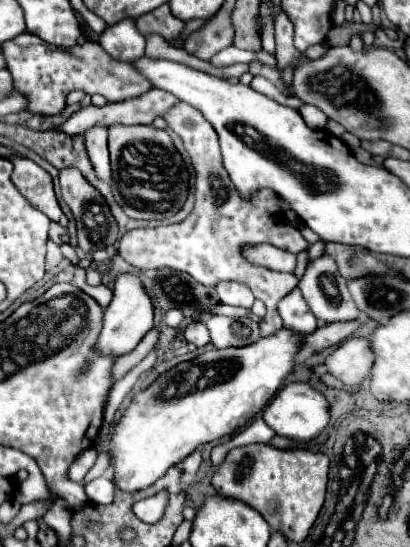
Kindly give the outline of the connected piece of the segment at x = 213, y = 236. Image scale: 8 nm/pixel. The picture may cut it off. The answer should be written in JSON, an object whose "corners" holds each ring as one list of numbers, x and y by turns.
{"corners":[[180,102,168,114,164,114,168,126,184,140,184,146,196,168,196,204,194,212,180,224,156,226,156,228,134,228,120,238,120,256,144,270,144,268,172,268,194,276,204,286,216,286,222,280,240,280,250,286,252,294,266,304,266,316,260,322,262,336,274,332,276,302,280,302,290,290,298,286,298,278,286,272,272,272,248,264,240,256,240,246,248,242,265,242,294,254,309,247,298,228,290,226,280,208,280,196,262,190,258,200,244,202,238,198,220,158,218,136,210,122,186,102]]}

